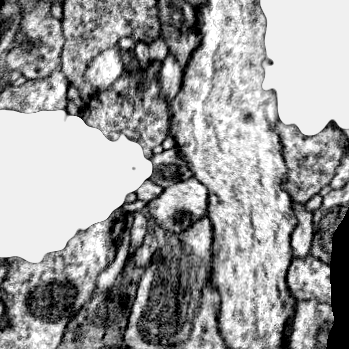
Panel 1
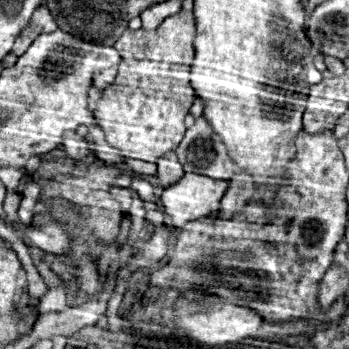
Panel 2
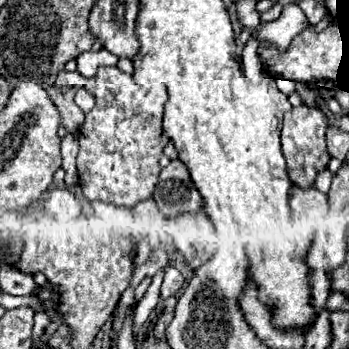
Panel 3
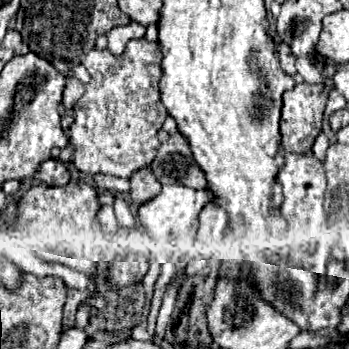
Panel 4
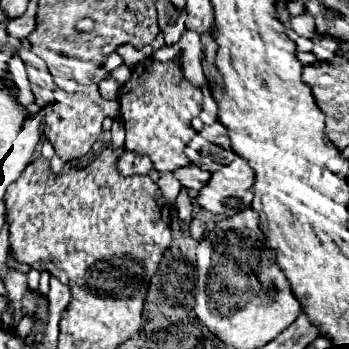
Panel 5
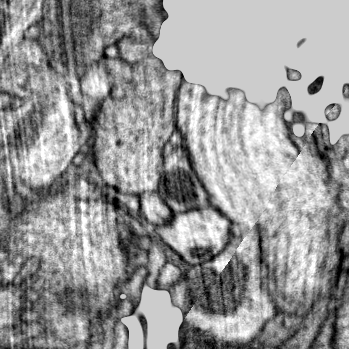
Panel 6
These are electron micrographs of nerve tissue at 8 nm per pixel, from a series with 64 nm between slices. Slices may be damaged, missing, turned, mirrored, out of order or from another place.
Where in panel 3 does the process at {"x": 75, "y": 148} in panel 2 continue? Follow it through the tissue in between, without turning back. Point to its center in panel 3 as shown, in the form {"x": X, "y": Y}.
{"x": 63, "y": 204}

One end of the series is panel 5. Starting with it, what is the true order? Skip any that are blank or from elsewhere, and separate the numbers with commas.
5, 1, 6, 3, 4, 2

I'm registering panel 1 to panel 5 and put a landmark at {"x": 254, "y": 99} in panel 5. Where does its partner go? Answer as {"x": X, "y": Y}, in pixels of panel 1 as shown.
{"x": 213, "y": 136}

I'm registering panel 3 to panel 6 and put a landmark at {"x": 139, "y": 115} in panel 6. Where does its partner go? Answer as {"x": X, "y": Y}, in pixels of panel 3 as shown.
{"x": 126, "y": 125}

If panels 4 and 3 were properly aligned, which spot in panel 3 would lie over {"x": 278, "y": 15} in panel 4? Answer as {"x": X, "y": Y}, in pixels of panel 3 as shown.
{"x": 249, "y": 36}

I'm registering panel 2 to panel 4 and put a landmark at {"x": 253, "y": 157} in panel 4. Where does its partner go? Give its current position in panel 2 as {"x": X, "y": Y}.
{"x": 272, "y": 143}

